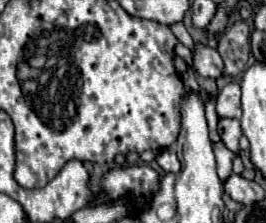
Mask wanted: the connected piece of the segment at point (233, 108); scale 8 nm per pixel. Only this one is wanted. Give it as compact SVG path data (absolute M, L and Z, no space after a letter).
M229 82L225 84L219 94L217 94L217 116L219 118L239 118L241 116L241 88L237 82Z

